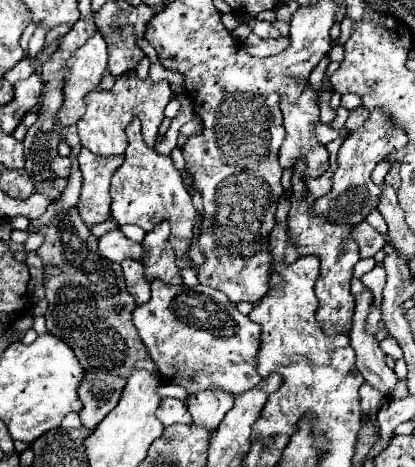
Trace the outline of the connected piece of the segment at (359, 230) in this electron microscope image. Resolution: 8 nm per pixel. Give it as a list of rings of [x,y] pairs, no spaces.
[[[361,221],[359,225],[353,227],[353,239],[357,241],[359,245],[359,255],[365,259],[365,257],[373,257],[377,251],[383,249],[385,241],[383,237],[379,235],[377,229],[373,229],[367,221]]]

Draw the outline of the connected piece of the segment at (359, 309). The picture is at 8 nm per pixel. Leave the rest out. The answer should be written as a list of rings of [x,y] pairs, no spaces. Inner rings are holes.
[[[369,289],[355,295],[355,315],[353,315],[353,329],[349,333],[351,347],[357,355],[357,369],[365,377],[367,383],[371,383],[375,389],[379,389],[383,395],[397,383],[395,371],[391,371],[385,365],[385,353],[381,351],[375,337],[367,331],[367,315],[373,305],[373,293]]]

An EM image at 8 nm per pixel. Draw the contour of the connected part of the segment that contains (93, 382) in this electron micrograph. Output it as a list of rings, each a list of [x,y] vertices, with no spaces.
[[[87,371],[77,395],[79,401],[83,405],[83,409],[78,413],[71,413],[63,419],[63,427],[87,427],[87,429],[95,429],[101,419],[117,405],[121,391],[125,387],[125,379],[115,377],[111,373],[99,373],[99,371]]]

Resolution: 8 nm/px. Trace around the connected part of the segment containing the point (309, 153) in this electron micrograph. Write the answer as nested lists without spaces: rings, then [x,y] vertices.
[[[309,85],[305,87],[303,95],[299,97],[299,103],[287,103],[287,99],[281,99],[281,111],[283,111],[283,127],[287,131],[287,137],[281,145],[279,151],[279,165],[283,169],[295,169],[297,161],[303,159],[305,161],[305,171],[303,171],[303,179],[317,179],[321,177],[327,169],[329,169],[329,153],[325,149],[325,145],[321,145],[315,137],[315,123],[319,121],[319,107],[315,103],[315,93],[309,89]]]

